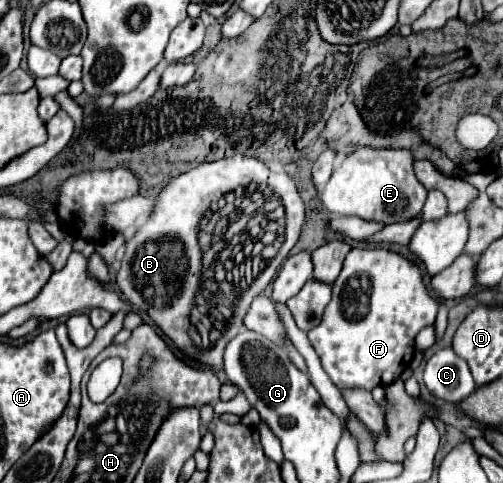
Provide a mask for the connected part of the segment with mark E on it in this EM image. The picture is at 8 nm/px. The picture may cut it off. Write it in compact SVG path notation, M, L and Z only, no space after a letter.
M361 146L349 154L335 170L327 186L323 188L321 200L331 214L359 216L365 220L379 220L395 224L417 216L423 210L427 198L425 186L413 172L413 152L405 148L373 148Z

